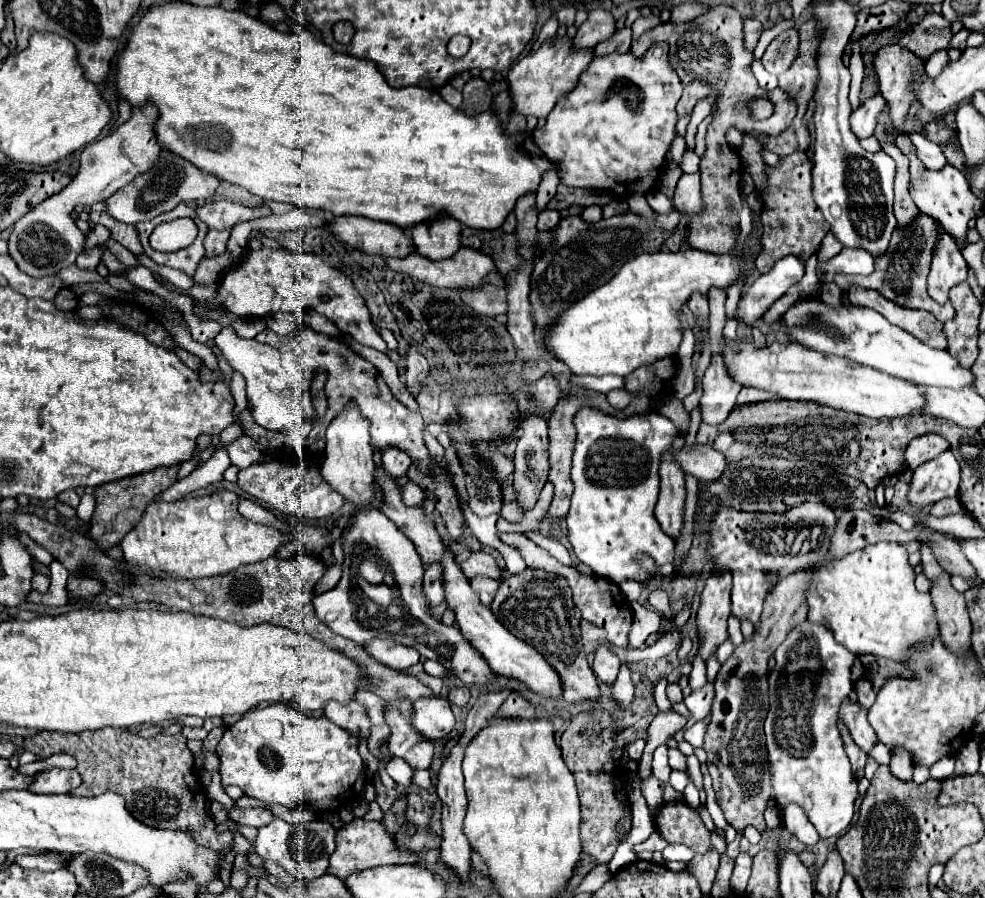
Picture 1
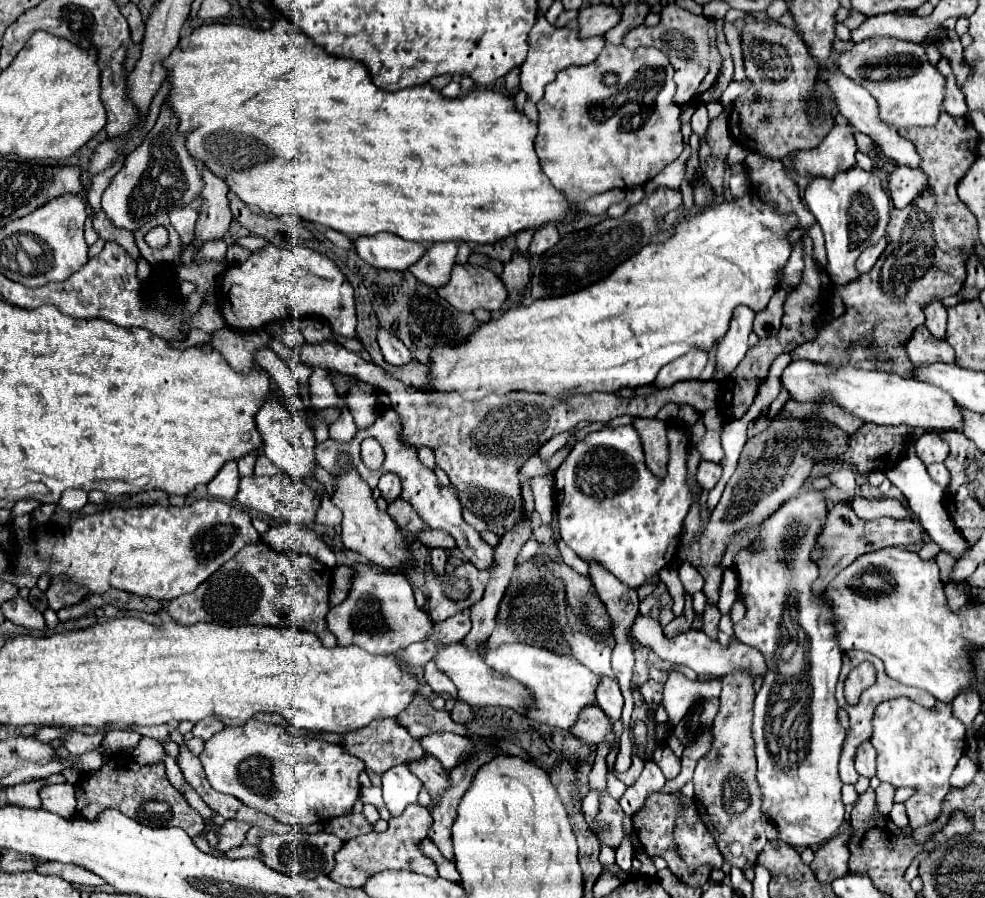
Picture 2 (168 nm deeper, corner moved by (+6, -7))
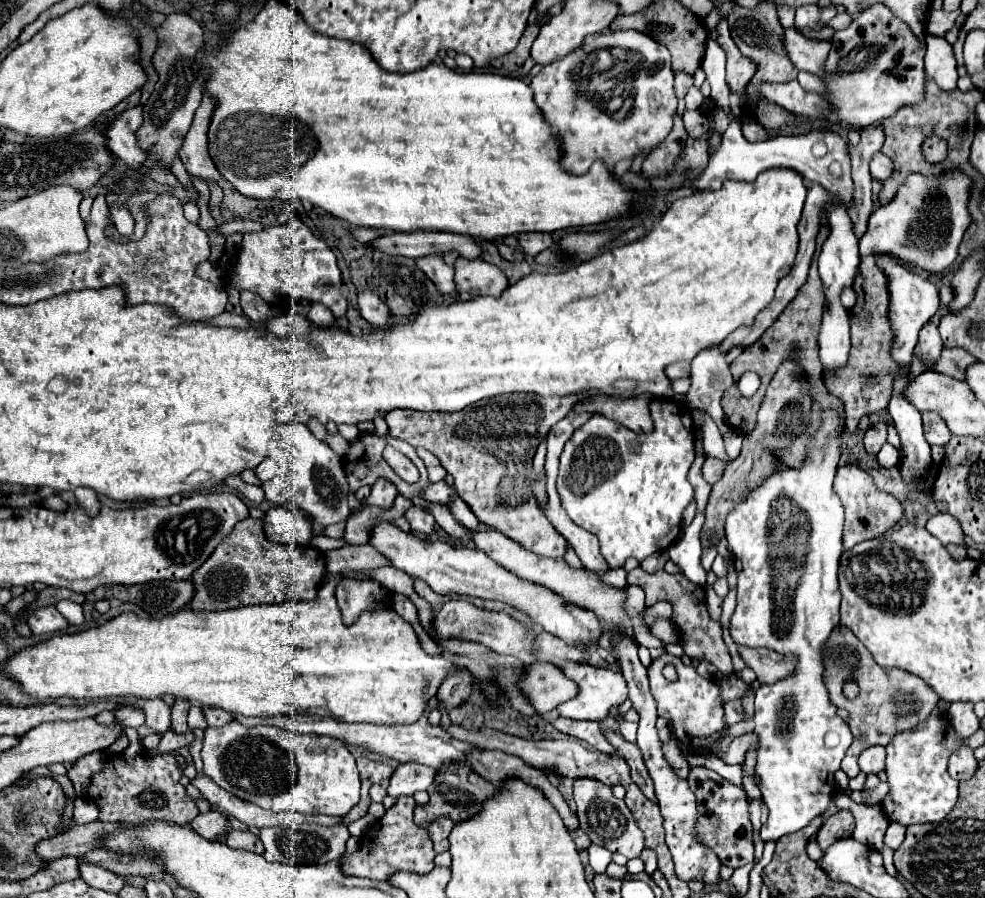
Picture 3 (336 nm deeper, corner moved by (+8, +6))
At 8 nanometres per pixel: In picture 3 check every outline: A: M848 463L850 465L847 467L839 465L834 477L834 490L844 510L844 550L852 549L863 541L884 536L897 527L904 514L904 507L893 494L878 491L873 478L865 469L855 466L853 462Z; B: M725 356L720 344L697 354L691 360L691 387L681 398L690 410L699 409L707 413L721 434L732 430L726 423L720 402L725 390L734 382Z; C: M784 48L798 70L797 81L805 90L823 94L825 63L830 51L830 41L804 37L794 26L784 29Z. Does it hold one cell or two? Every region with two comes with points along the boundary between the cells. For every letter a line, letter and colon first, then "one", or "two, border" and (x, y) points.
A: one
B: one
C: two, border (798, 70), (807, 70), (821, 78)

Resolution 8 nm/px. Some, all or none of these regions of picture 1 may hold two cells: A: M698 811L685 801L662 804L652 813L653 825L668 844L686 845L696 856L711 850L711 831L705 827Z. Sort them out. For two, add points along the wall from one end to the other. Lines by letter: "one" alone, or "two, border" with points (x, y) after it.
A: one

